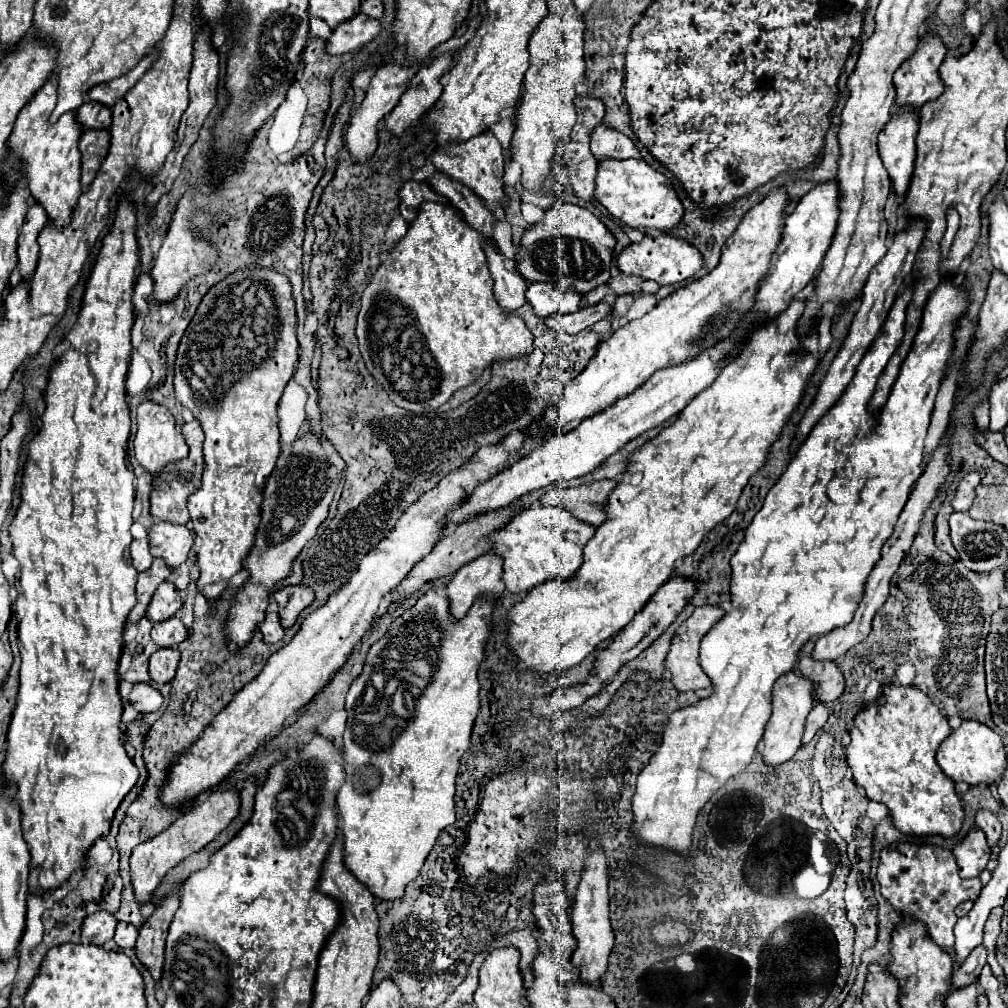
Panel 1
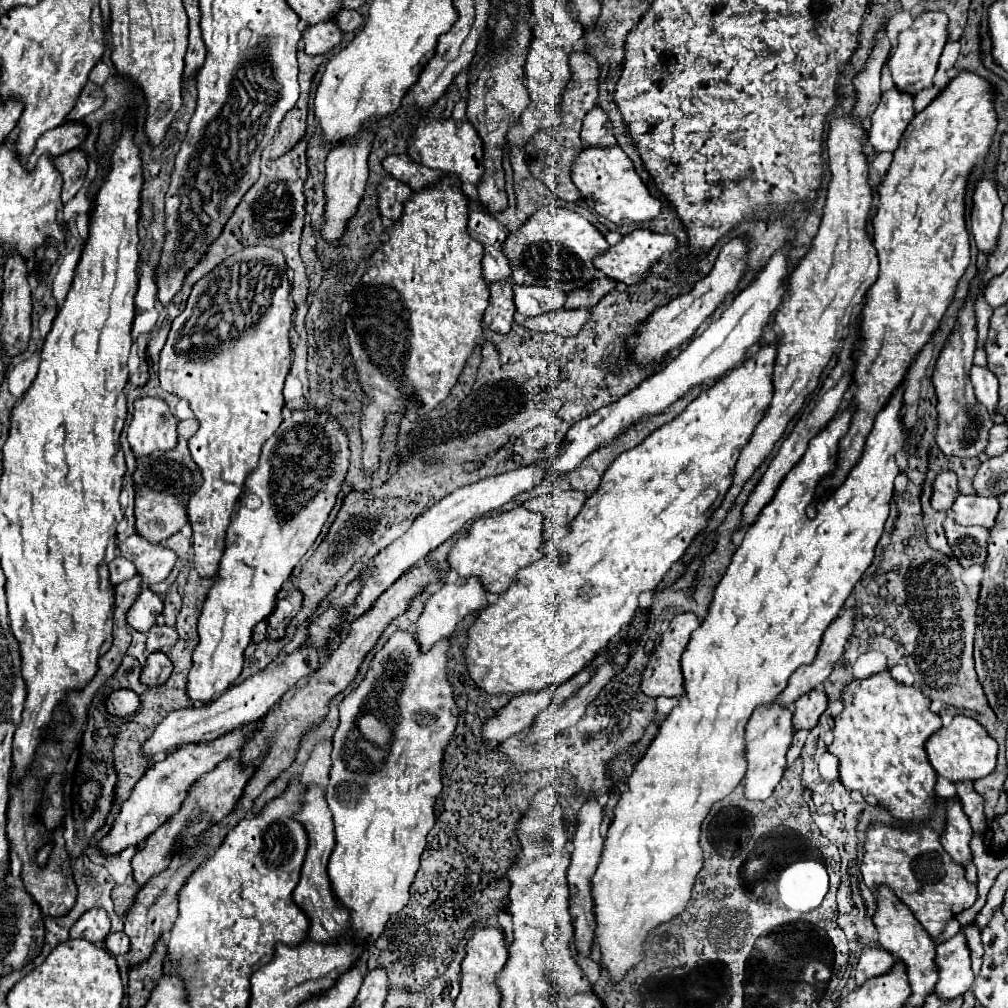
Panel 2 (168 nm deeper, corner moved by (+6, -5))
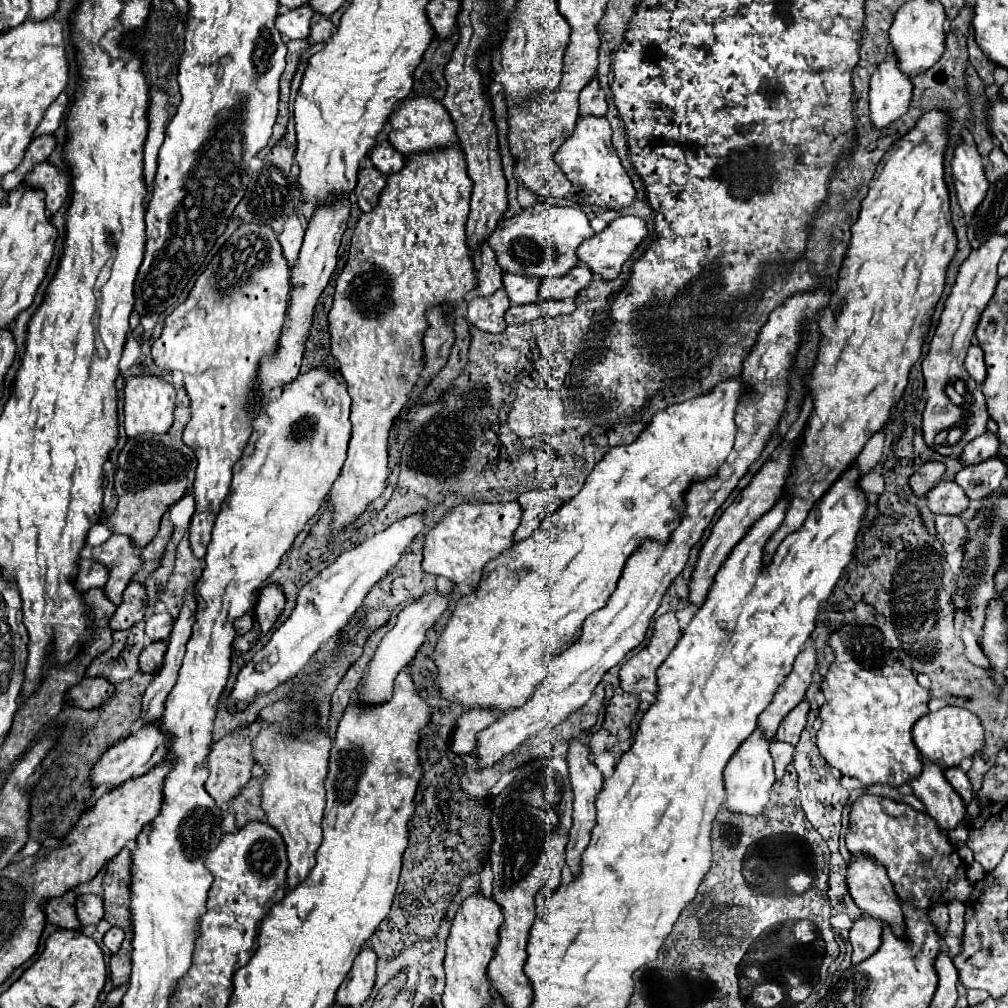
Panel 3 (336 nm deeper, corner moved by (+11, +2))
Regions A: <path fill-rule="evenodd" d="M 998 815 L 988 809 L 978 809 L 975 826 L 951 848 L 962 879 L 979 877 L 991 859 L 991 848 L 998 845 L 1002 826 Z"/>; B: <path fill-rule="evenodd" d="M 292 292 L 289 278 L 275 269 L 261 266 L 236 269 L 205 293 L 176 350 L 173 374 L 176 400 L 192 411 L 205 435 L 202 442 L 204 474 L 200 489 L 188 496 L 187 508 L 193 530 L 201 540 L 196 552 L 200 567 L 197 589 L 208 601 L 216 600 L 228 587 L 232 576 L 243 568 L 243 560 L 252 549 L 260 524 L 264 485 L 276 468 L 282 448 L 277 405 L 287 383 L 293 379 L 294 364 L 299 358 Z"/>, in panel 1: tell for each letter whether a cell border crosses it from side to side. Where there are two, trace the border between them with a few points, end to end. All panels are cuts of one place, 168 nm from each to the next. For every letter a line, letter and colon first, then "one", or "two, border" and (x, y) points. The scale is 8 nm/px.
A: two, border (975, 826), (985, 834), (986, 842), (991, 847)
B: one

